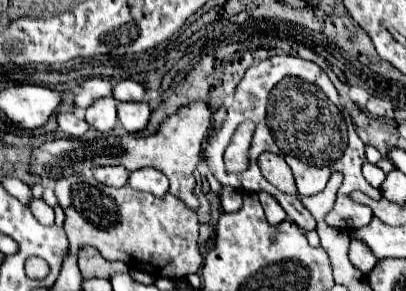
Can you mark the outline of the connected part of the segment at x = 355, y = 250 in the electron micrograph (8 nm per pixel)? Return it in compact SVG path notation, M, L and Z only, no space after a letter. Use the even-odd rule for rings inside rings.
M354 241L354 243L350 243L350 261L354 263L356 269L360 269L364 273L370 273L378 259L370 253L368 247L364 247L362 243L356 243Z

